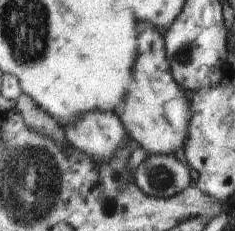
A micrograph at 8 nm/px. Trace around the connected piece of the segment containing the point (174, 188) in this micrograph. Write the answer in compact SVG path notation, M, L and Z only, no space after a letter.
M170 153L148 155L133 172L140 191L154 199L168 199L182 192L191 181L190 168L182 158Z

